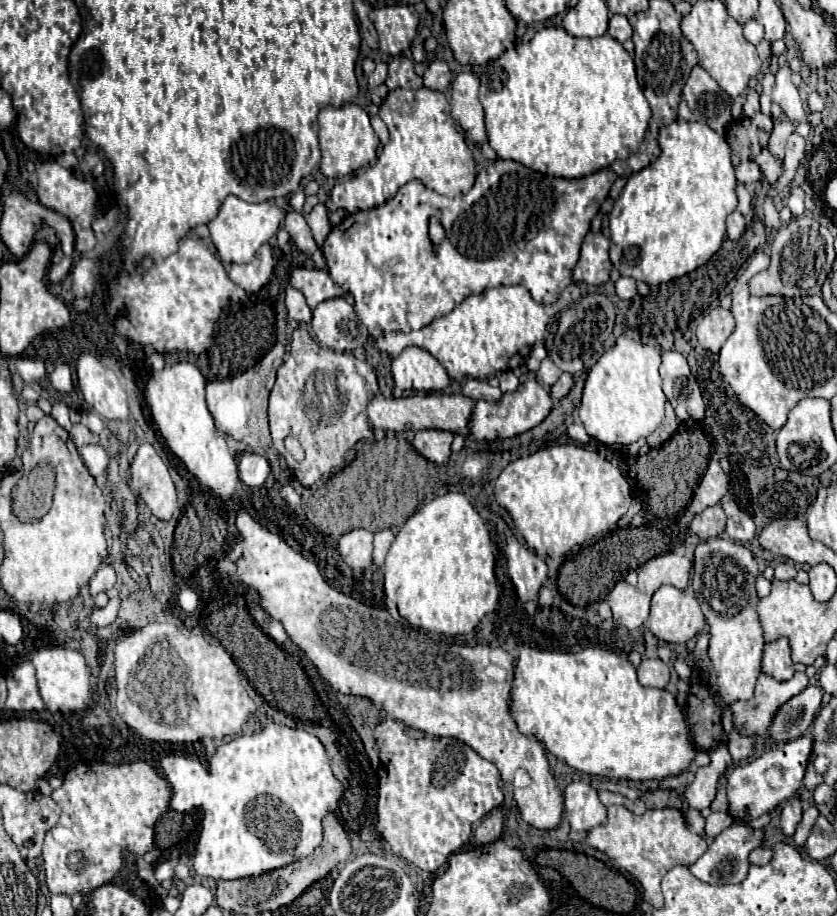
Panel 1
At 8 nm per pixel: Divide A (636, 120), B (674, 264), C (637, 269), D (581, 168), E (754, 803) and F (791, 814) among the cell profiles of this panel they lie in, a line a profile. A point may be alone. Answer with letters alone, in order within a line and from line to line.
A D
B C
E
F

